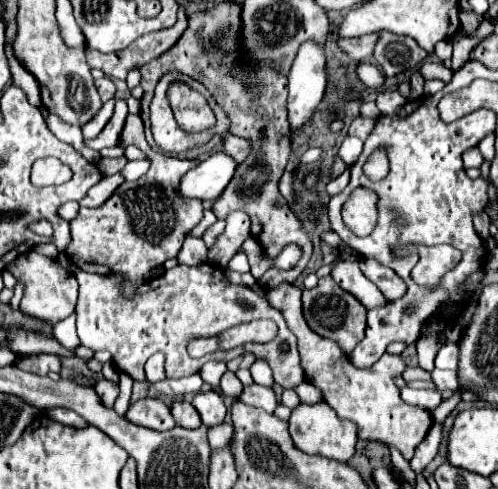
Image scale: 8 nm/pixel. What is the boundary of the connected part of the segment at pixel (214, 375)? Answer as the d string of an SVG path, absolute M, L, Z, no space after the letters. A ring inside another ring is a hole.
M208 361L204 364L199 374L205 383L217 387L219 386L222 375L226 371L226 363L219 361Z

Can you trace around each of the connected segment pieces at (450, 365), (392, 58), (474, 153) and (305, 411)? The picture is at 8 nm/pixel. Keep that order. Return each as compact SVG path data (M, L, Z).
M444 344L444 346L440 348L440 352L436 354L436 368L456 370L456 362L458 362L456 344Z
M380 32L380 40L374 48L374 60L380 64L384 76L396 76L408 68L418 68L426 56L428 52L412 38L392 32Z
M468 148L464 154L462 154L462 160L464 160L464 166L466 168L478 168L482 164L482 154L478 148Z
M326 402L320 404L298 404L296 408L292 408L290 420L288 420L288 430L290 436L296 444L296 448L300 448L306 454L318 454L324 458L332 458L338 462L346 462L352 458L354 450L356 450L356 424L352 424L350 420L340 420L336 416L336 412L332 412L332 408L328 408Z

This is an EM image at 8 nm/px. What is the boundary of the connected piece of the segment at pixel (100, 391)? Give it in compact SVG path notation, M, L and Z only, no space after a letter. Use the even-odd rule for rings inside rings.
M102 378L94 388L96 388L96 394L100 396L100 402L102 402L102 404L106 404L108 408L112 408L112 404L114 404L114 400L116 400L116 396L118 396L116 384L114 384L112 380Z

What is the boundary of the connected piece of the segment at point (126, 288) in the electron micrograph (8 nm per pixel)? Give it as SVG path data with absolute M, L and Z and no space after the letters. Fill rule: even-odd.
M128 116L122 138L122 146L134 144L150 162L150 170L134 182L124 182L116 192L100 206L100 208L80 208L78 216L70 222L72 242L66 246L68 258L84 272L112 276L120 274L122 280L122 296L132 298L136 290L150 276L152 268L156 268L156 240L184 240L180 234L158 234L158 232L188 232L202 218L202 202L188 200L178 194L180 178L196 166L192 160L178 160L176 156L166 156L154 152L144 138L144 124L140 116Z

